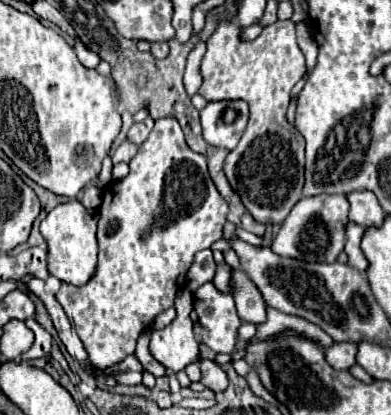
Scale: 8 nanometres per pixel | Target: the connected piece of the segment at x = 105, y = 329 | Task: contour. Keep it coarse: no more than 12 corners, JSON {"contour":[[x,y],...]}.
{"contour":[[176,118],[102,190],[98,268],[56,300],[96,368],[134,354],[228,204]]}

